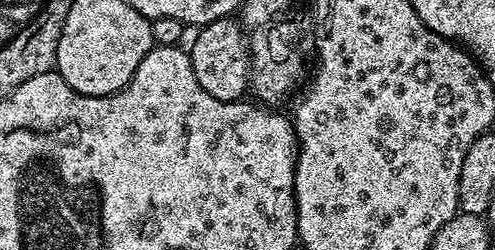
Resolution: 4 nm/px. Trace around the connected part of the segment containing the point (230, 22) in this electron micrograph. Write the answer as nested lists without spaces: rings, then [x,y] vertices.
[[[234,18],[217,20],[211,24],[201,25],[197,29],[198,37],[194,45],[189,45],[192,70],[196,74],[196,82],[212,94],[212,98],[220,98],[220,102],[242,100],[250,88],[250,45],[246,33],[239,21]]]

